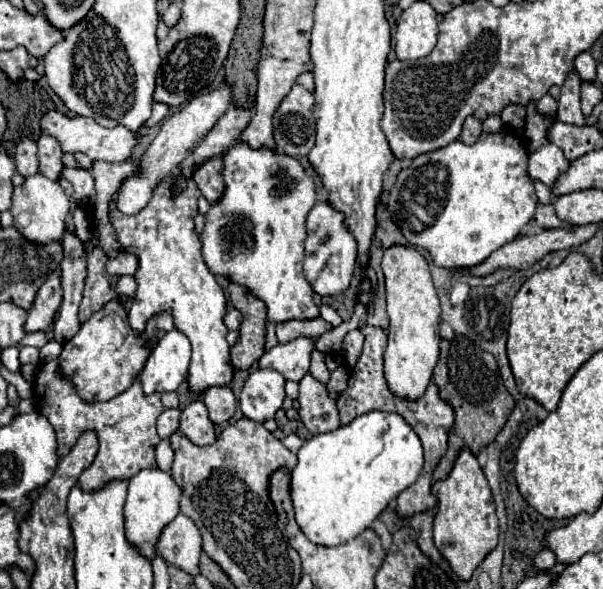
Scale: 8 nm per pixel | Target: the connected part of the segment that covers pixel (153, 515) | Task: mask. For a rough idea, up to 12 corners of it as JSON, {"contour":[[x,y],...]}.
{"contour":[[162,469],[130,479],[126,537],[146,559],[180,513],[180,487]]}

